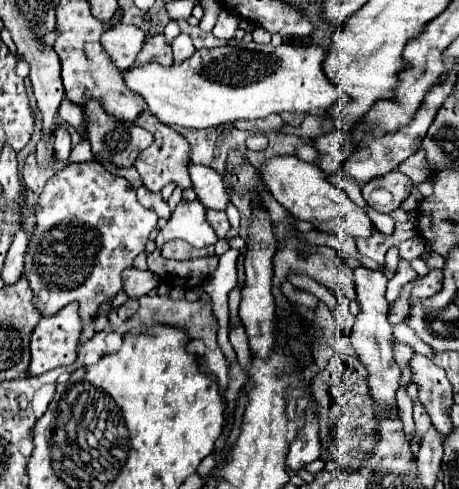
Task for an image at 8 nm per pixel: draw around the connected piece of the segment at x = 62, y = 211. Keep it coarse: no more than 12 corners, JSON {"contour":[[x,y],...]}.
{"contour":[[100,162],[36,200],[22,276],[84,324],[122,290],[156,222]]}

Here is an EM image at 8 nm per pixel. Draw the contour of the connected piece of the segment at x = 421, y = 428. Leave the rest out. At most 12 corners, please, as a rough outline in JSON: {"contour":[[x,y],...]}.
{"contour":[[414,402],[416,436],[422,440],[426,430],[432,426],[428,412]]}

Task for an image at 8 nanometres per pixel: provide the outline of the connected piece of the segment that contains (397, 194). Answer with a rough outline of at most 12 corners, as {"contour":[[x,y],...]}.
{"contour":[[394,170],[364,184],[374,210],[390,214],[412,190],[412,180]]}

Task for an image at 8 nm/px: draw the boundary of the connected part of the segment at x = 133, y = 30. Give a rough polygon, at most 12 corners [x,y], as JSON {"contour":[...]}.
{"contour":[[118,24],[100,44],[114,66],[132,66],[146,34],[138,26]]}

